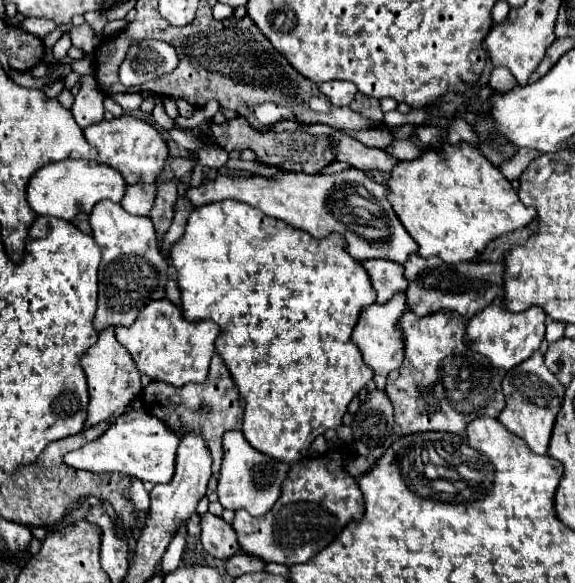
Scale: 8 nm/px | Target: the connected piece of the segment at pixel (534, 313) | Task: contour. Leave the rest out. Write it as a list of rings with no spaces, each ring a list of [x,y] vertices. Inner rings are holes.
[[[496,300],[490,306],[486,306],[482,314],[476,314],[474,320],[470,320],[466,340],[470,342],[470,346],[474,346],[474,350],[484,354],[492,362],[492,366],[510,370],[528,360],[540,348],[544,332],[546,332],[546,312],[540,306],[532,306],[522,314],[506,314]]]

